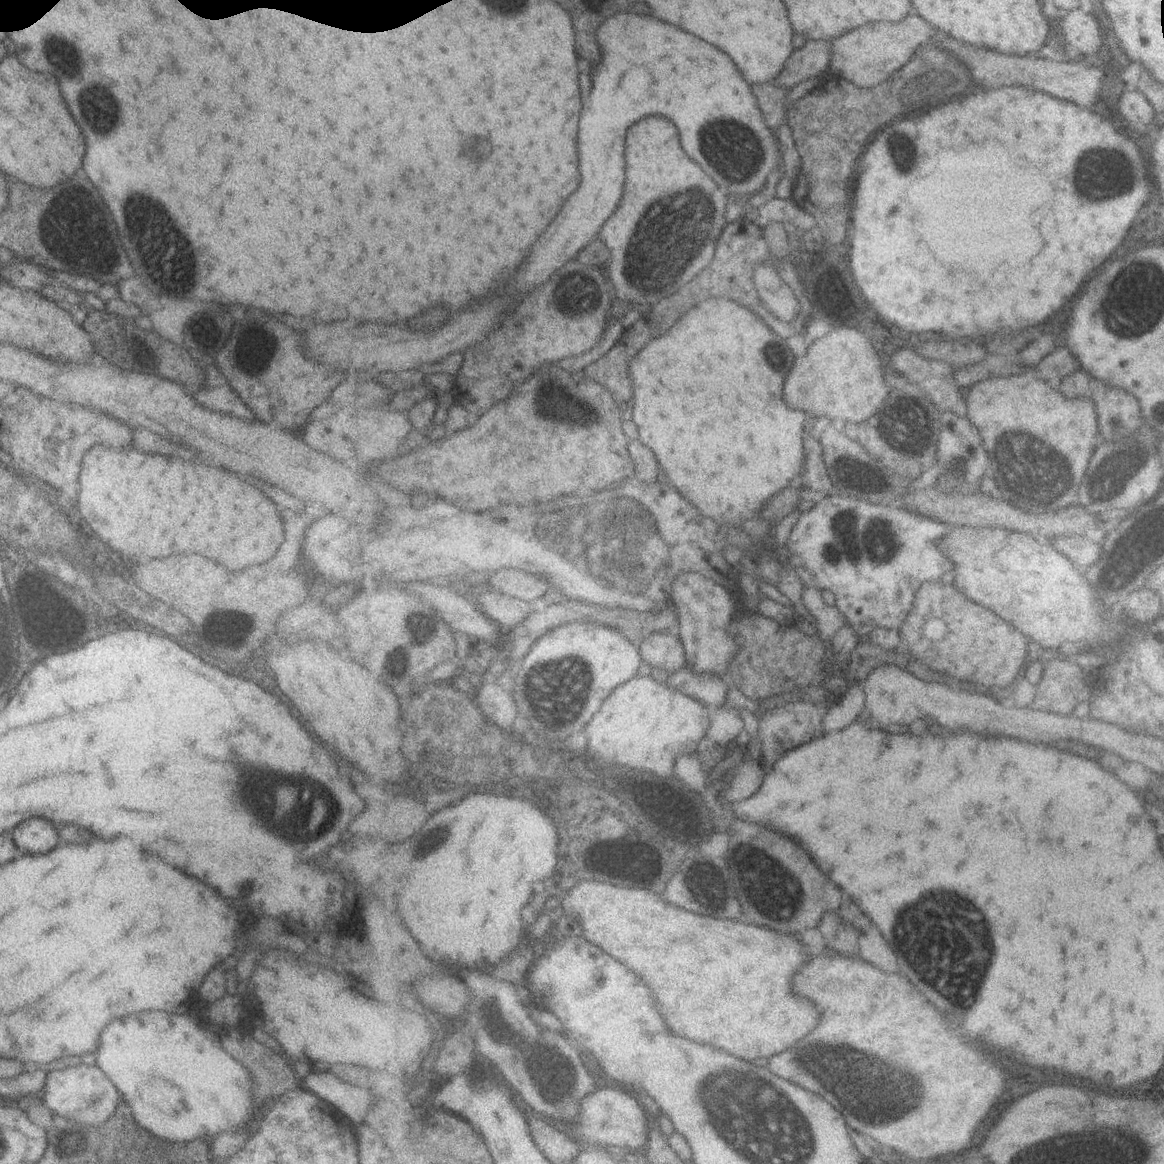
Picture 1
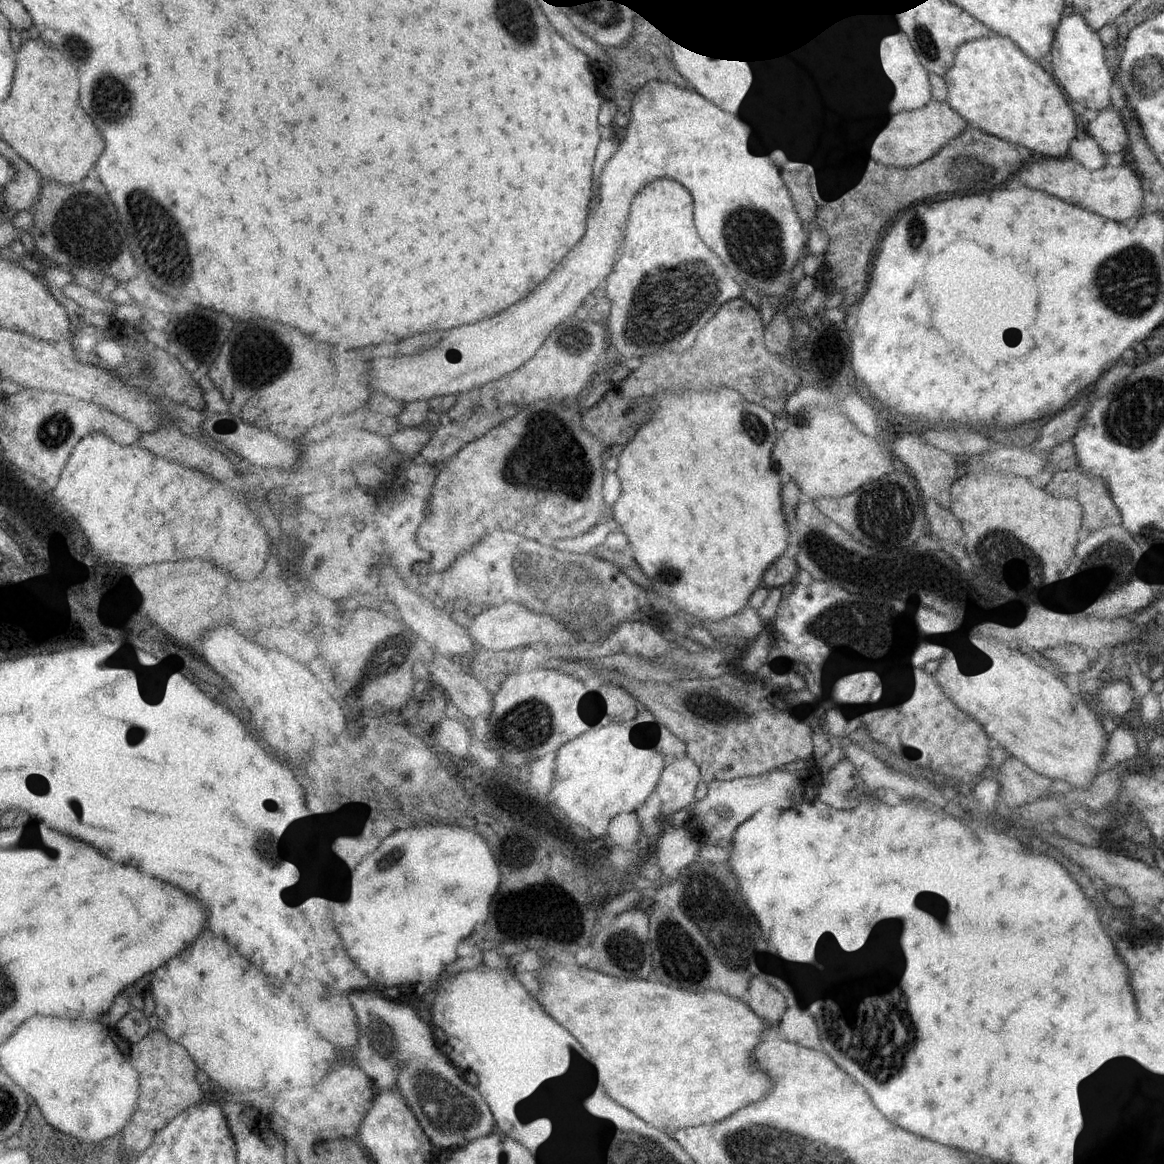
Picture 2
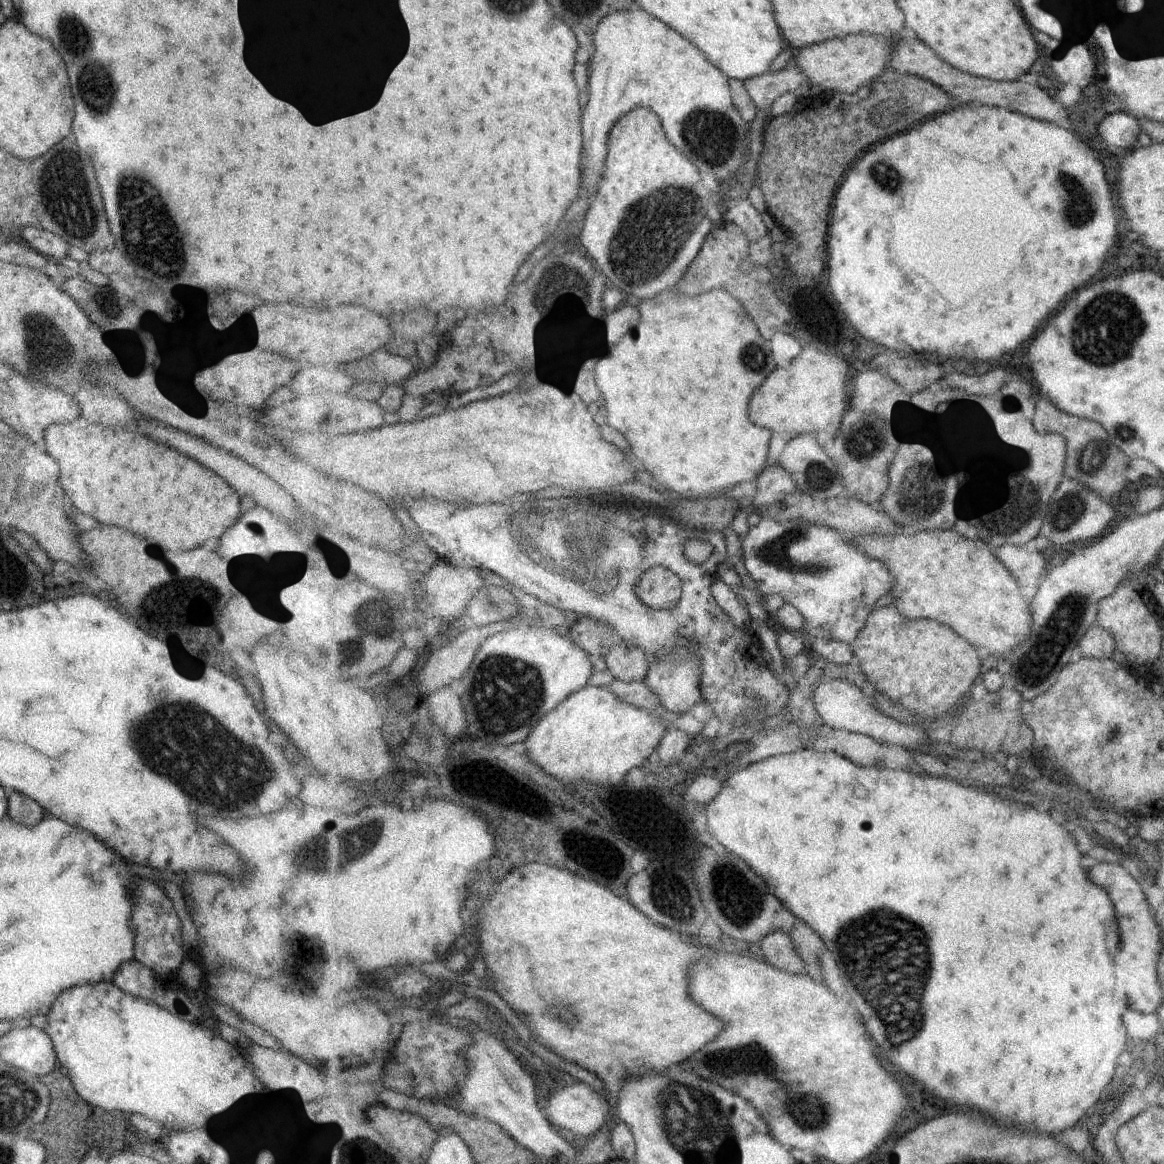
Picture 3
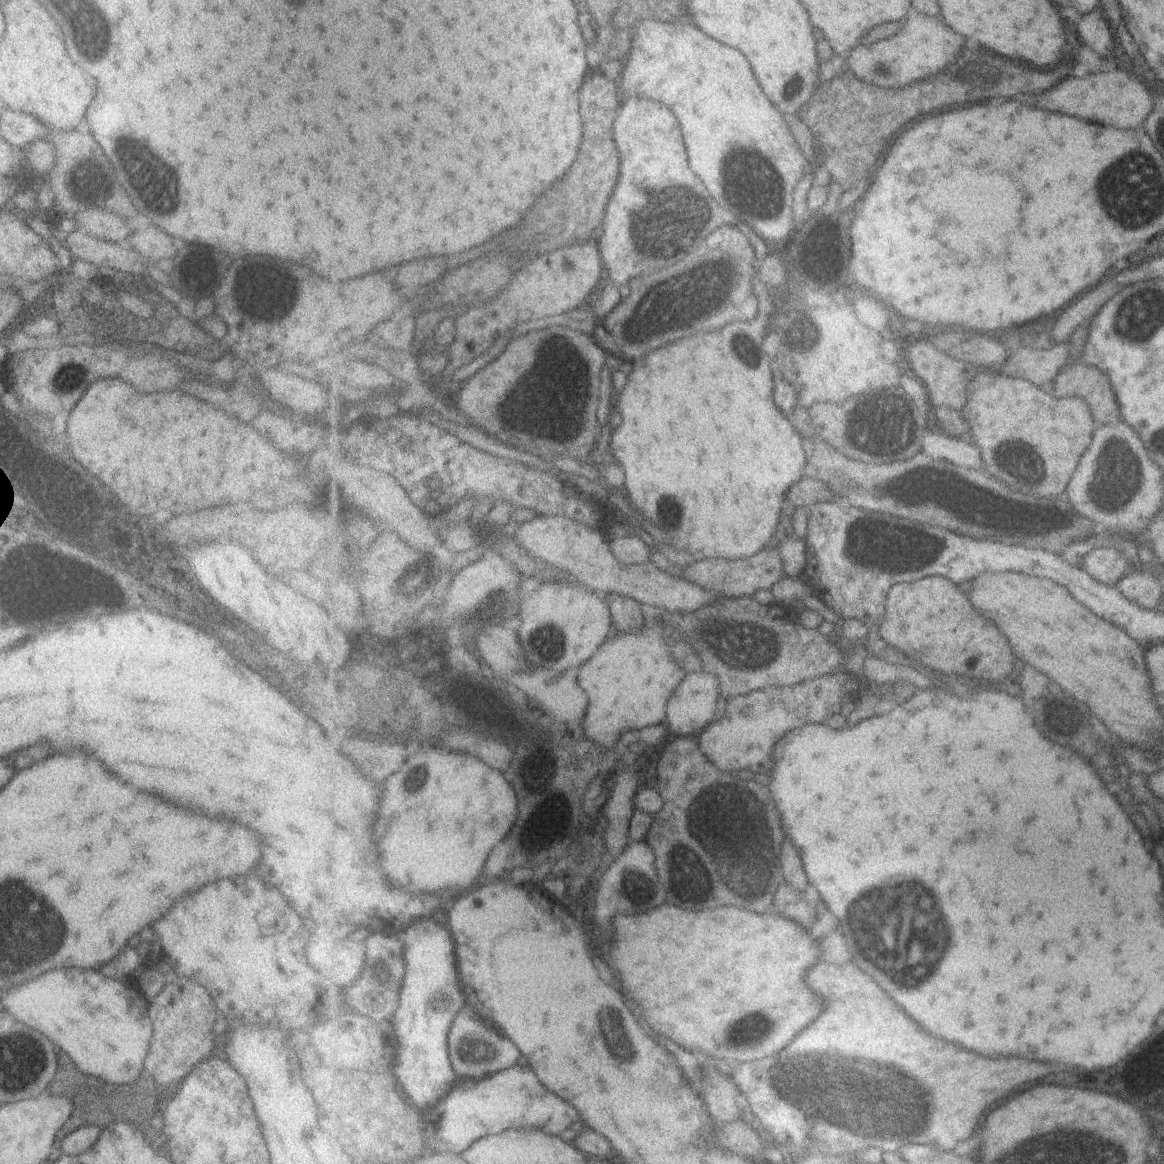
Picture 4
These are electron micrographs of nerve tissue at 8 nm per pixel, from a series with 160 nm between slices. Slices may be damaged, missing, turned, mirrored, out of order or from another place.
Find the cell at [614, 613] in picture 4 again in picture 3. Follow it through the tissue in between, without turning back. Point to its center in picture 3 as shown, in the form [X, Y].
[625, 662]

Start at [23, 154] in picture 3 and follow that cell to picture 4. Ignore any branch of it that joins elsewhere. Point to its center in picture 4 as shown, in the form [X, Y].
[28, 70]

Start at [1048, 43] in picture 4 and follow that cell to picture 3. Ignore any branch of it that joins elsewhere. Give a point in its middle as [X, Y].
[973, 26]

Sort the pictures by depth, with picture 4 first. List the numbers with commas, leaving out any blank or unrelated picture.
4, 2, 1, 3

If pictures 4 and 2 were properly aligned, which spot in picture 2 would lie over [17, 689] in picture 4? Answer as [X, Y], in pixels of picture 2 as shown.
[8, 732]

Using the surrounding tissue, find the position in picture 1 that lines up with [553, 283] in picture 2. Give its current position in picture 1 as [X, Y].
[554, 228]

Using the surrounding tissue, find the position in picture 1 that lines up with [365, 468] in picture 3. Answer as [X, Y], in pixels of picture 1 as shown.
[393, 490]

